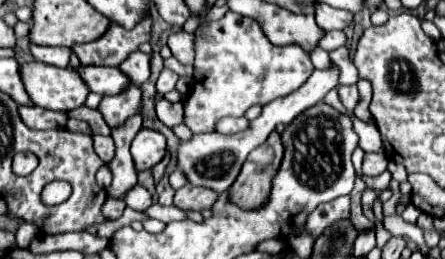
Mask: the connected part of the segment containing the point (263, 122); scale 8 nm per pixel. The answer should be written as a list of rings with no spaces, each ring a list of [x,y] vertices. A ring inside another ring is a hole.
[[[332,63],[328,69],[314,69],[310,79],[306,79],[306,83],[300,89],[292,91],[290,95],[286,95],[282,99],[276,99],[276,101],[264,105],[262,113],[254,121],[250,121],[248,129],[244,129],[240,133],[234,133],[234,135],[202,133],[202,135],[194,135],[190,141],[182,141],[178,147],[178,167],[186,173],[186,177],[192,185],[202,185],[208,189],[214,189],[216,193],[228,191],[228,187],[232,187],[232,183],[236,181],[236,175],[240,173],[240,167],[246,161],[248,153],[252,149],[256,149],[258,145],[262,145],[278,123],[288,125],[288,123],[292,123],[292,119],[296,115],[300,115],[308,107],[322,101],[324,95],[338,85],[338,75],[340,75],[340,69],[336,67],[336,63]]]

